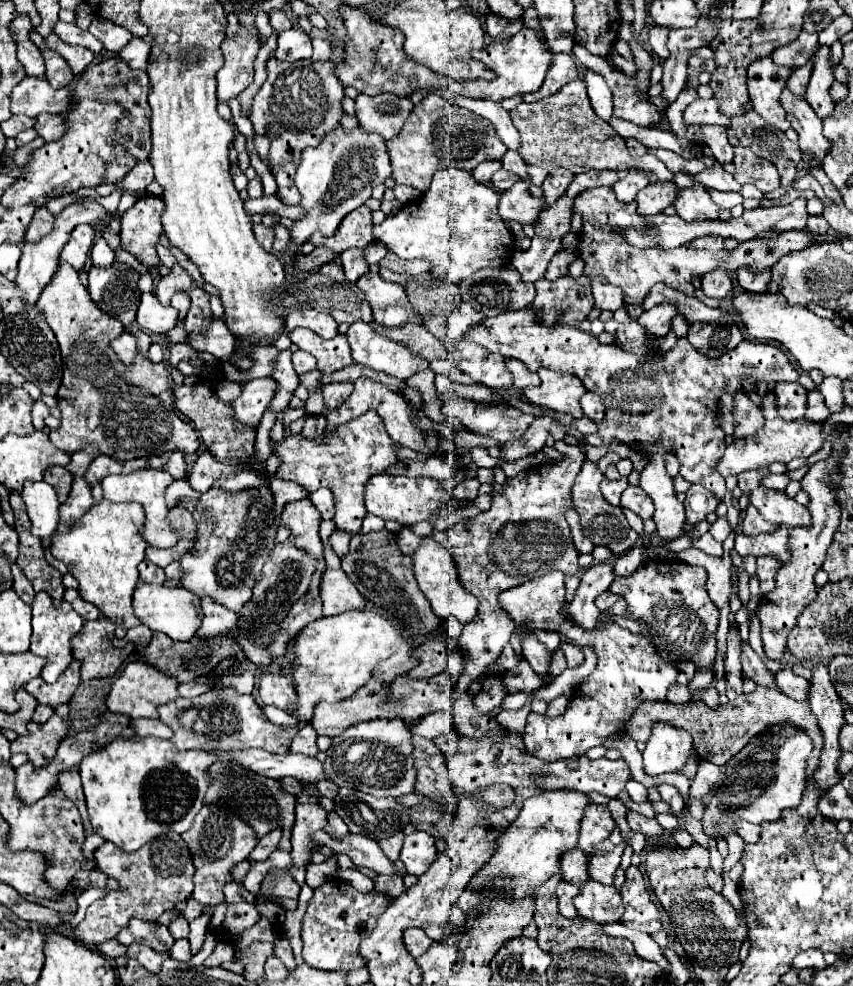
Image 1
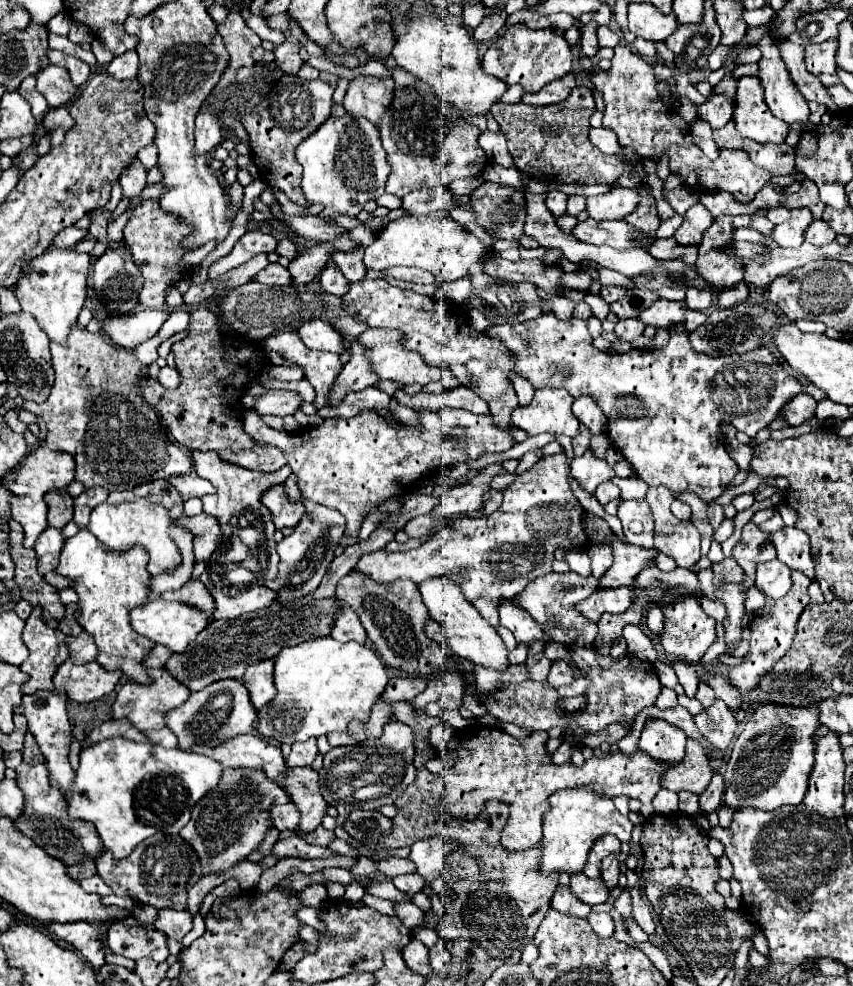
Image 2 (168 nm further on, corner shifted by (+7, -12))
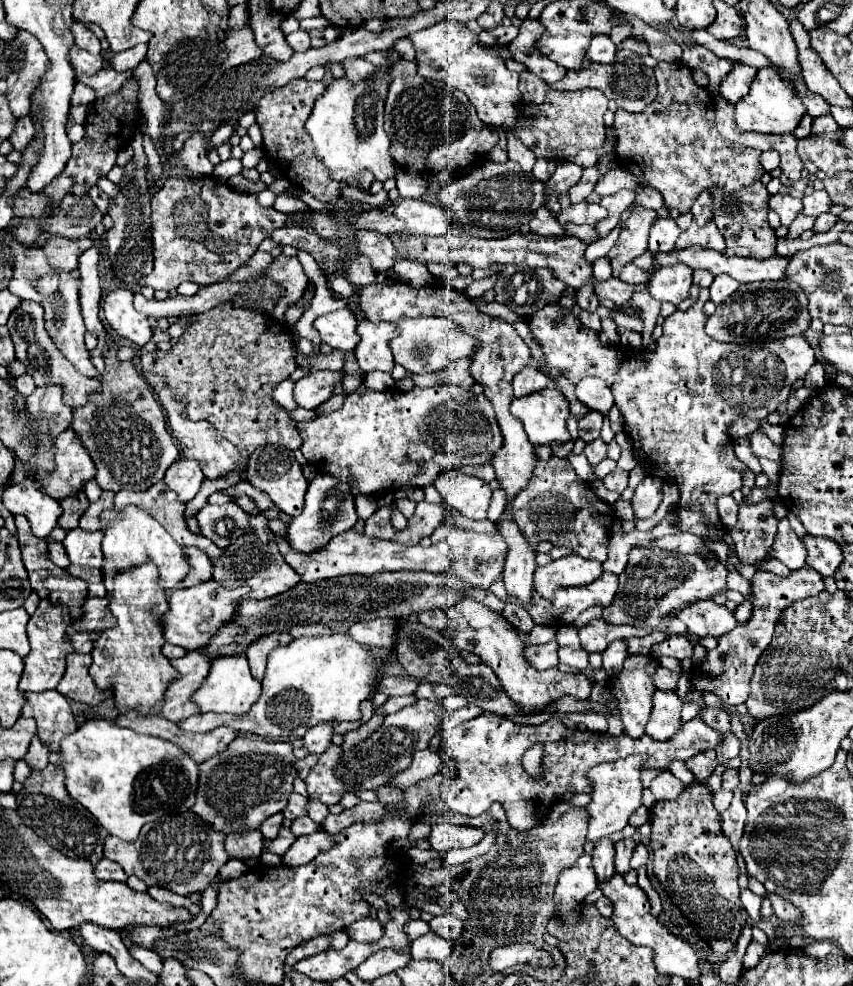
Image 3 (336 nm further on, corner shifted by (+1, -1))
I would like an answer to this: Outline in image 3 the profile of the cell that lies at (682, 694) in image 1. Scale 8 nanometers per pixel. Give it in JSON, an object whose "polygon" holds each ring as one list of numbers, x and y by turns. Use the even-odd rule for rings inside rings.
{"polygon":[[657,667,655,675,653,675,653,685,657,689,675,689,677,687,677,679,679,679,679,673,669,671,665,667]]}

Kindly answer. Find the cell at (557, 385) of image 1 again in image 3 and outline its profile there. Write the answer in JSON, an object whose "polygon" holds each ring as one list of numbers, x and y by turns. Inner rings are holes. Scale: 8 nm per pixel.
{"polygon":[[543,389,533,395,513,399,511,415,521,419,533,445,551,445,569,441,567,417,569,401,557,389]]}

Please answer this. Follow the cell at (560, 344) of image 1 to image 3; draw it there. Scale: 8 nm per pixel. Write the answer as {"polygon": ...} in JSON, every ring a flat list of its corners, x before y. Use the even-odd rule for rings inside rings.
{"polygon":[[700,288,694,303,685,312,676,310,663,323,663,335,657,341,655,351,635,351,625,355,619,347,601,345,599,335,581,325,579,319,573,315,559,317,559,305,551,303,545,309,537,311,537,315,529,317,533,337,545,351,547,371,557,379,561,373,567,375,573,383,579,379,593,375,603,379,613,397,615,405,625,419,625,433,637,447,637,455,641,457,643,469,659,479,673,481,679,487,679,509,689,509,699,515,698,522,679,524,682,532,691,532,701,539,709,539,715,543,723,543,723,535,727,533,727,525,721,523,717,513,717,499,721,495,731,495,735,489,741,487,741,473,747,469,733,453,733,443,727,435,727,427,743,417,743,411,759,409,759,421,765,419,769,413,777,411,777,407,789,397,789,391,797,379,803,379,811,365,815,363,815,351,809,345,805,335,785,337,777,341,761,341,761,343,719,343,705,333,705,319,703,305,710,299,709,289]]}

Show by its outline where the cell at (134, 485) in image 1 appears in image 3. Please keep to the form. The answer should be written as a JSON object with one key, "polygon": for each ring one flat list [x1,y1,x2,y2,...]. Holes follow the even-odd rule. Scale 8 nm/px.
{"polygon":[[127,507,123,513,117,509,109,509,103,513,103,521,107,529,103,531,103,551,105,551,105,571,103,571,103,585,107,591,113,591,113,575,117,571,127,571,129,567,141,563,155,563,159,569,159,583,161,589,175,589,189,571,189,563,183,557,183,547,173,541,173,537,145,511,139,507]]}

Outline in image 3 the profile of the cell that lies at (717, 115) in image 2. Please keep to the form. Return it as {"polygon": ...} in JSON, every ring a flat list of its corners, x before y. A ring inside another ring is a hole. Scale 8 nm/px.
{"polygon":[[735,63,731,73,727,73,723,83,719,85,719,93,725,99,729,99,731,103,737,103,741,97,745,97,749,93,749,85,753,83,755,75,757,75,755,67,749,67,749,65,743,65,743,63]]}

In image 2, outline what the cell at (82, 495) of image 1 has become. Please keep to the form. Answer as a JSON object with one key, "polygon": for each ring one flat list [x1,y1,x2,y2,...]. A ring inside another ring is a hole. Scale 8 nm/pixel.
{"polygon":[[47,528,35,542,35,552,37,552,37,570,39,574,47,574,57,568,59,564,59,554,65,538,59,528]]}

